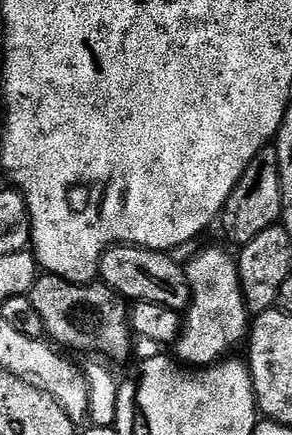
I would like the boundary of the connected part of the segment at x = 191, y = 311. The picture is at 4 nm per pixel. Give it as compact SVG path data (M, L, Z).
M216 246L200 250L186 262L188 288L191 294L183 311L184 327L176 342L176 354L181 363L192 368L217 365L240 341L245 341L250 330L250 315L244 307L237 259Z

